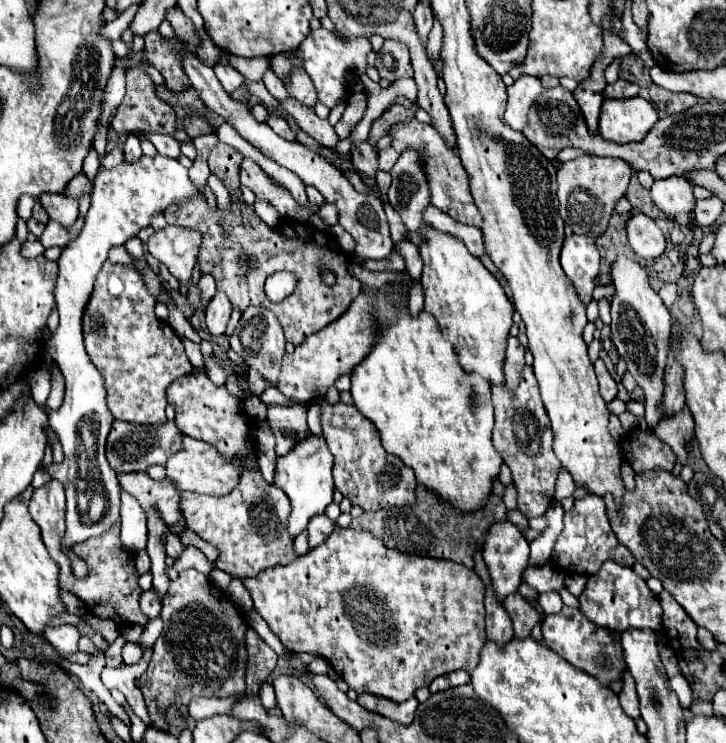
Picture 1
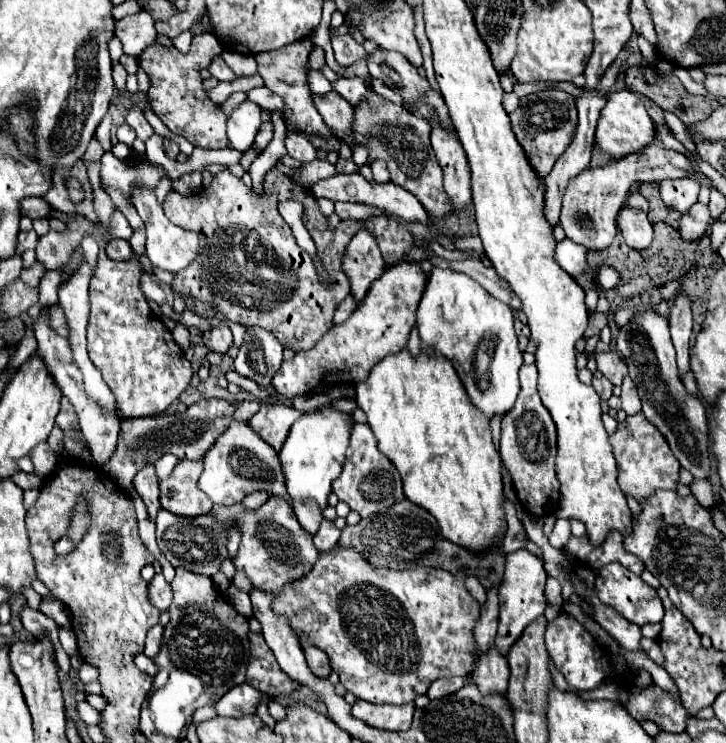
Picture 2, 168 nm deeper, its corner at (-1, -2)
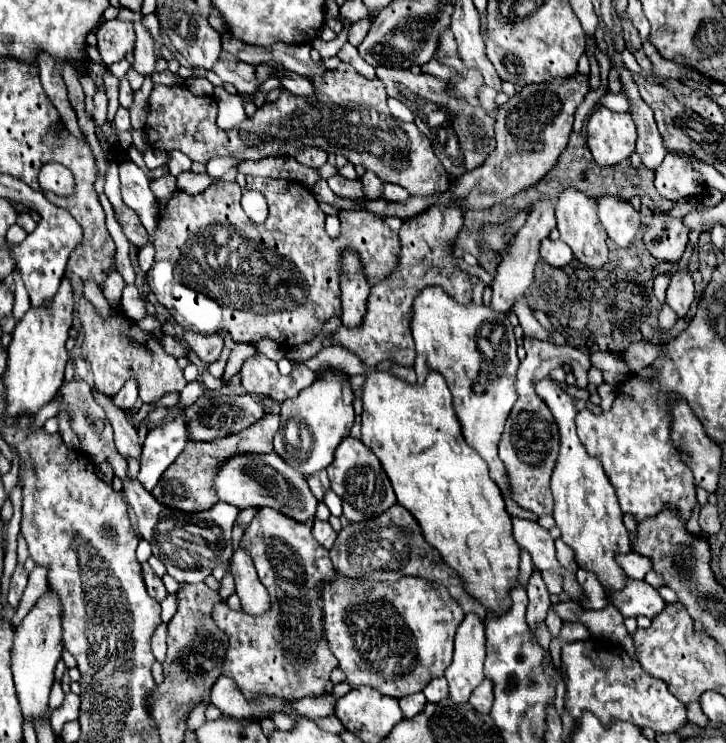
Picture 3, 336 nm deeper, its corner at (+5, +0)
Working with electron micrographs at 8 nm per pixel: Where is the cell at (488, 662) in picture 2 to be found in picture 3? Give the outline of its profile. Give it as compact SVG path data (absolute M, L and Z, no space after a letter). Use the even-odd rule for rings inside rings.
M485 678L473 692L469 702L473 704L473 708L477 708L483 714L489 714L491 704L493 704L493 682L489 678Z

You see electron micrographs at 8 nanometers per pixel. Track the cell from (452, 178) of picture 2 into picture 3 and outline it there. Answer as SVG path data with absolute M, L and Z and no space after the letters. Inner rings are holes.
M451 200L447 204L435 204L427 208L413 220L405 220L403 228L399 230L401 236L401 254L395 272L389 274L383 282L371 286L371 294L367 300L367 314L363 324L357 328L341 326L331 336L331 346L343 346L369 368L375 368L383 360L395 360L401 366L411 366L415 360L415 348L411 338L411 306L415 296L425 286L441 286L447 290L457 302L471 300L471 282L469 274L459 270L453 264L453 250L451 244L463 226L463 210ZM431 240L431 248L427 244Z

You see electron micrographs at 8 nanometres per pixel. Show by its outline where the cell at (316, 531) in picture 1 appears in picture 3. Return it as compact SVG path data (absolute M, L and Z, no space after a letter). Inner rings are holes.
M315 518L315 524L313 524L313 536L315 536L315 540L317 540L321 546L331 548L333 542L335 542L335 538L337 538L337 532L331 528L329 522L323 522L323 520Z

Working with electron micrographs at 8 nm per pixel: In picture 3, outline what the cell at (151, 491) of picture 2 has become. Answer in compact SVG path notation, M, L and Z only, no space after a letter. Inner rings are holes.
M93 388L93 396L97 400L97 404L103 406L103 410L107 412L107 420L111 422L113 430L115 430L115 446L117 450L121 452L121 456L125 460L129 458L135 458L135 460L141 460L141 442L139 442L139 432L129 424L127 416L123 410L119 410L111 400L109 396L97 392Z

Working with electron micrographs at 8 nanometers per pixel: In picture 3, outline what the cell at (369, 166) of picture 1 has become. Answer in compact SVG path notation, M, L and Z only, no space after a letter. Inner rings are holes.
M281 70L281 86L285 86L295 96L305 96L305 98L315 96L315 88L313 88L311 80L297 76L295 72L289 72L289 70Z

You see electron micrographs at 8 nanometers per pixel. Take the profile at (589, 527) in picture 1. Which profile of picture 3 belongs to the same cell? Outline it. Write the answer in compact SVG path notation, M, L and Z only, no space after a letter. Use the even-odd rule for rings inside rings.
M635 552L617 556L617 564L625 570L625 574L627 574L629 578L635 578L635 580L643 580L643 576L651 570L649 560L645 560L645 556L639 556L639 554L635 554Z

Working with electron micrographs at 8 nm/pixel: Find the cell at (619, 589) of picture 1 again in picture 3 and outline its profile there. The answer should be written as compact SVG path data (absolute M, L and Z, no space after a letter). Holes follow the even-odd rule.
M627 578L621 590L607 592L607 600L623 614L623 618L629 616L655 618L665 606L663 598L653 586L649 586L645 580L633 580L633 578Z

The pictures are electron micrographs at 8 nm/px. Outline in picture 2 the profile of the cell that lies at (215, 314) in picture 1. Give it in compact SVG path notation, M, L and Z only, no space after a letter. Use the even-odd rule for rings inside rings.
M223 324L219 328L213 328L213 330L207 330L203 332L203 344L213 350L213 352L219 352L219 354L225 354L231 346L233 346L233 336L231 336L231 330Z

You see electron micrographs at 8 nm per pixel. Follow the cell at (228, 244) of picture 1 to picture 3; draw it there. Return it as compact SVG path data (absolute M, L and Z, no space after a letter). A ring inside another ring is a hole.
M247 176L247 189L262 191L263 196L267 198L267 204L269 204L269 218L263 222L263 224L255 224L247 218L247 214L243 212L239 200L241 200L241 188L237 182L225 182L221 186L221 182L215 182L211 184L211 188L207 188L203 194L195 194L195 196L189 196L187 192L181 192L181 190L175 190L173 196L169 200L161 200L159 202L159 208L161 208L161 216L159 216L159 228L157 228L157 240L155 240L155 266L149 270L149 286L151 286L151 292L155 294L155 298L171 312L171 316L185 328L185 330L193 330L193 332L199 332L199 334L213 334L217 332L219 328L227 328L231 338L235 342L253 342L255 338L259 336L267 336L271 340L275 340L281 348L285 350L291 350L299 344L305 344L305 342L311 342L319 332L321 332L321 326L325 320L333 318L333 316L341 316L341 298L339 298L339 254L343 248L355 248L361 256L361 260L365 262L365 272L369 274L369 282L377 284L381 282L385 276L389 276L395 266L397 266L397 256L399 256L399 250L401 250L401 240L399 240L399 234L395 230L389 228L389 224L379 218L379 216L373 216L371 212L365 212L365 210L359 210L359 212L341 212L341 236L339 238L329 238L327 232L325 232L325 214L319 210L319 204L313 196L313 192L305 186L301 186L299 182L287 182L287 180L281 180L281 178L264 178L264 177L252 177Z

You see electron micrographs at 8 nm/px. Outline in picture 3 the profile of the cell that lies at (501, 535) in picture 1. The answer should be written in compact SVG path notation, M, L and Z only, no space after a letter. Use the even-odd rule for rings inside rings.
M467 614L455 634L453 664L445 672L445 678L449 682L449 694L457 704L467 702L473 688L483 682L483 662L485 624L477 614Z

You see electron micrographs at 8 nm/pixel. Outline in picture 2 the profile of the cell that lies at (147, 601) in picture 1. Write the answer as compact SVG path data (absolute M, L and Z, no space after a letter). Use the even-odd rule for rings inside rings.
M155 574L153 580L149 582L149 598L151 602L163 612L169 608L171 600L173 600L173 592L169 582L163 578L163 574Z

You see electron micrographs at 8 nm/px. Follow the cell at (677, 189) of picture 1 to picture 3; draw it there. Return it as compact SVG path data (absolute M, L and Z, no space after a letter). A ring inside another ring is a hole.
M667 154L663 164L655 170L655 188L663 198L677 202L681 198L699 196L705 190L705 182L699 172L691 168L687 158Z

